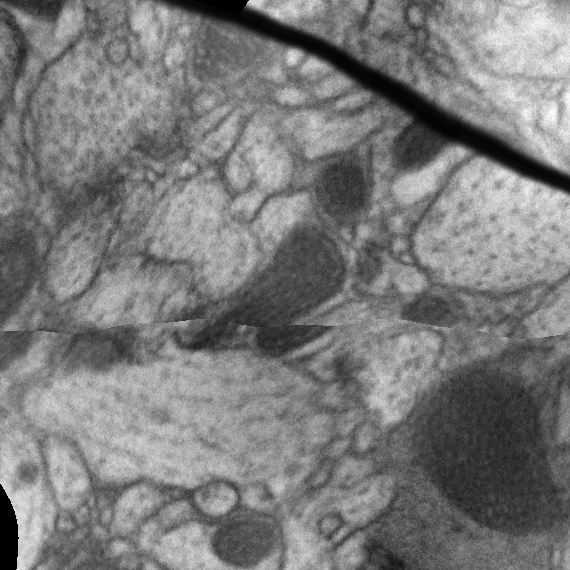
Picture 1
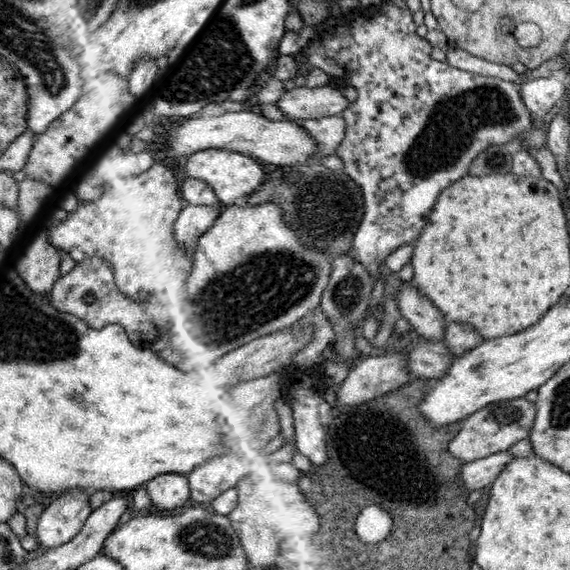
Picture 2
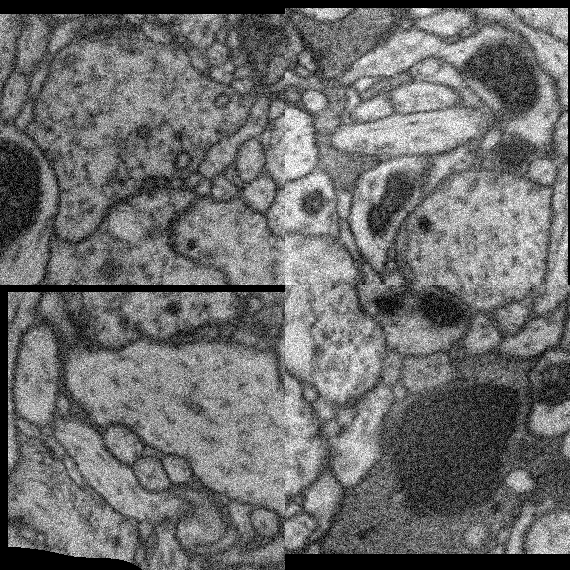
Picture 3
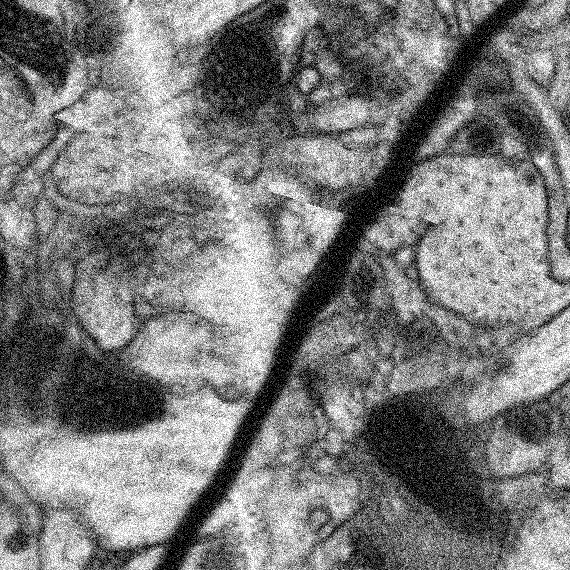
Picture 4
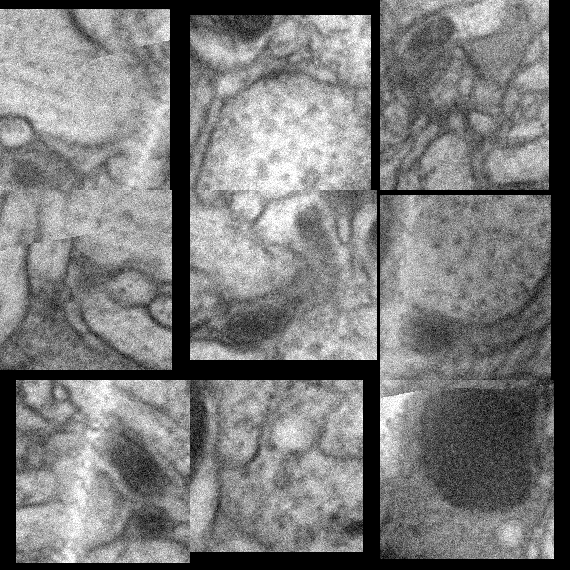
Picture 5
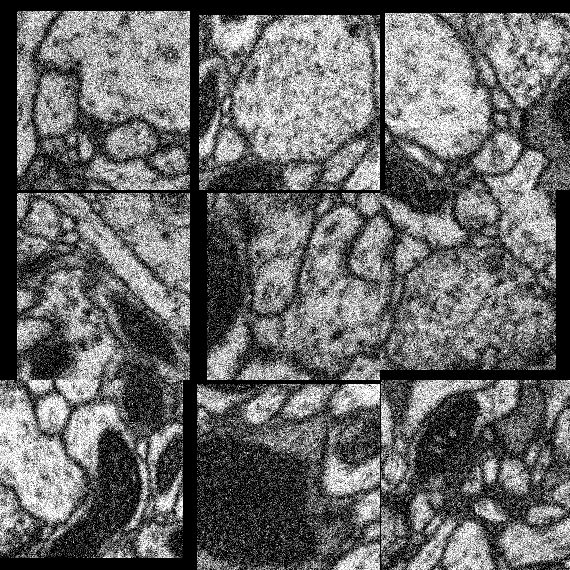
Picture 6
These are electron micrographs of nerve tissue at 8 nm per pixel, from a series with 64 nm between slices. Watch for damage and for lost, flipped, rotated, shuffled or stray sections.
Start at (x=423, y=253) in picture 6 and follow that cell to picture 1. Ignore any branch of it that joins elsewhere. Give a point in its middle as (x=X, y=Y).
(x=32, y=68)

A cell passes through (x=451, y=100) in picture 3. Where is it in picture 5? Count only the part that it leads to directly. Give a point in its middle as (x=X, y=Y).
(x=36, y=485)

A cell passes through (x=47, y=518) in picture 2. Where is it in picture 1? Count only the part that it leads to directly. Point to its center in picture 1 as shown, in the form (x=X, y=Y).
(x=144, y=500)

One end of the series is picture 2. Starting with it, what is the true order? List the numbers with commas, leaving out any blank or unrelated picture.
2, 4, 1, 6, 5, 3

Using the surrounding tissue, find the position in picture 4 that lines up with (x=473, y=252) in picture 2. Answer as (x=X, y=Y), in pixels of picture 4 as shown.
(x=483, y=259)

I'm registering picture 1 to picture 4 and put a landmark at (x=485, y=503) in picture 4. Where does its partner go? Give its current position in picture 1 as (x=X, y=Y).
(x=533, y=490)

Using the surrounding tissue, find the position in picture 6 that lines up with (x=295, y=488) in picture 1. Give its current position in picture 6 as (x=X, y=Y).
(x=447, y=149)

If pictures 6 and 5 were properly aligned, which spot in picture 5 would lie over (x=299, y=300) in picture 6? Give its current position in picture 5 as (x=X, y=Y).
(x=259, y=463)

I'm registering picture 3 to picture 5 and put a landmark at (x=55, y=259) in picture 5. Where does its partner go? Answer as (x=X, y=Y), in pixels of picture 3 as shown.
(x=42, y=412)

